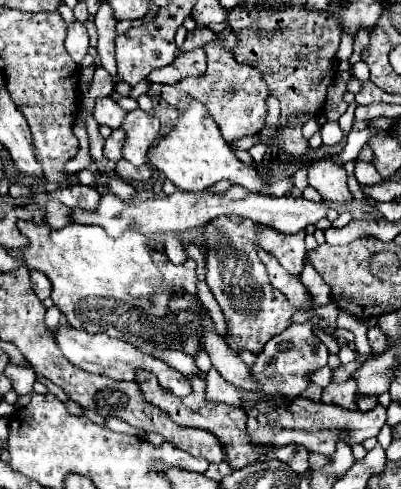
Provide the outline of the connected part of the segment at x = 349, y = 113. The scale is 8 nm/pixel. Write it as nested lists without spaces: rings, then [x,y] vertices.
[[[351,103],[349,107],[347,107],[347,111],[341,115],[341,119],[339,119],[339,127],[341,127],[341,131],[347,135],[349,131],[351,131],[351,127],[353,127],[353,111],[355,111],[355,103]]]

